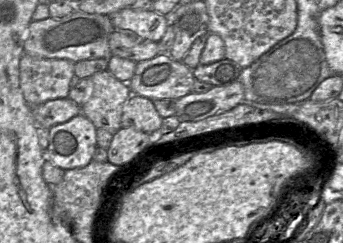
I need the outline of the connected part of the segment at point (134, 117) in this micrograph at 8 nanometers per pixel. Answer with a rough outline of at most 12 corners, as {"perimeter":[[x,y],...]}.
{"perimeter":[[132,94],[121,127],[159,134],[163,118],[153,101]]}

